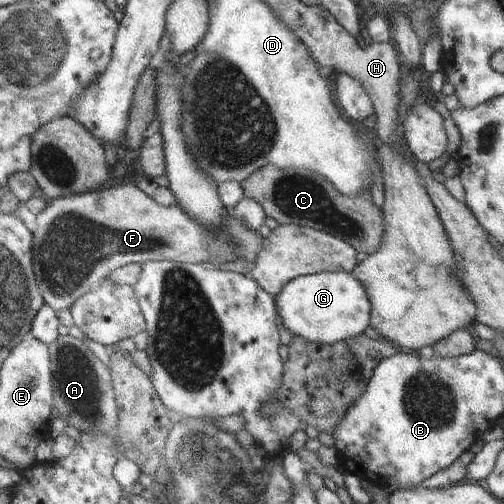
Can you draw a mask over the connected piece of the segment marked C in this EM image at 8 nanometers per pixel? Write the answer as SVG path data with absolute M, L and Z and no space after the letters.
M265 164L259 168L241 182L241 187L246 197L255 200L264 209L265 215L274 218L280 225L298 225L327 232L348 242L361 257L374 254L380 248L385 231L383 211L374 204L373 196L368 191L360 193L359 197L341 195L335 190L334 185L329 183L329 180L313 170L301 168L278 170L272 164Z

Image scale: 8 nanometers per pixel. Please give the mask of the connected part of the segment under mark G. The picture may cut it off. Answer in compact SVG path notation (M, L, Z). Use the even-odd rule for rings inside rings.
M344 271L300 275L284 285L275 297L279 322L291 334L310 343L334 344L362 335L370 324L372 305L352 273Z

